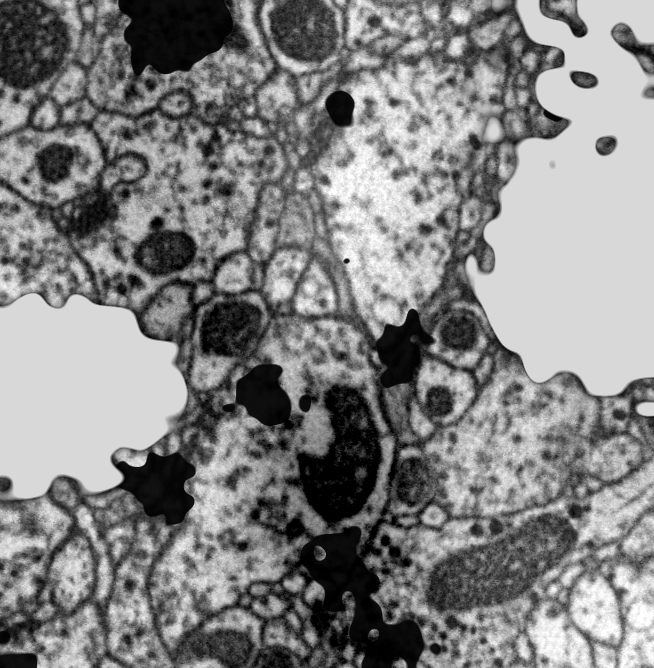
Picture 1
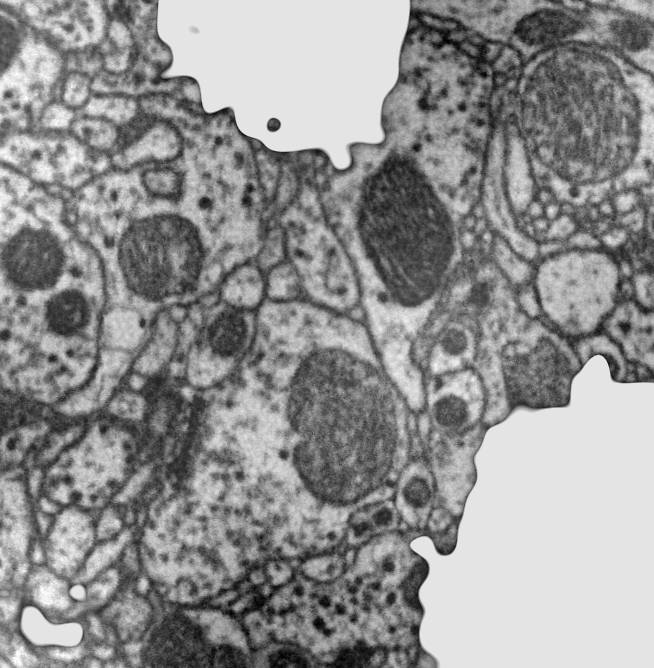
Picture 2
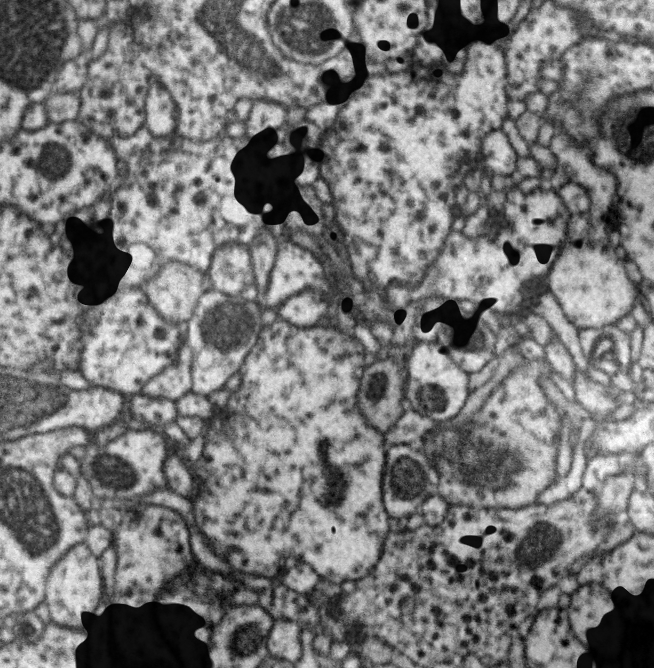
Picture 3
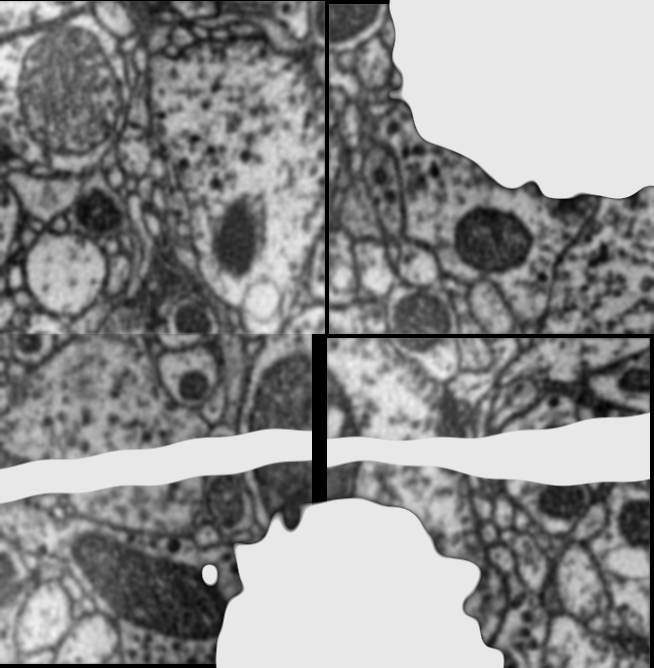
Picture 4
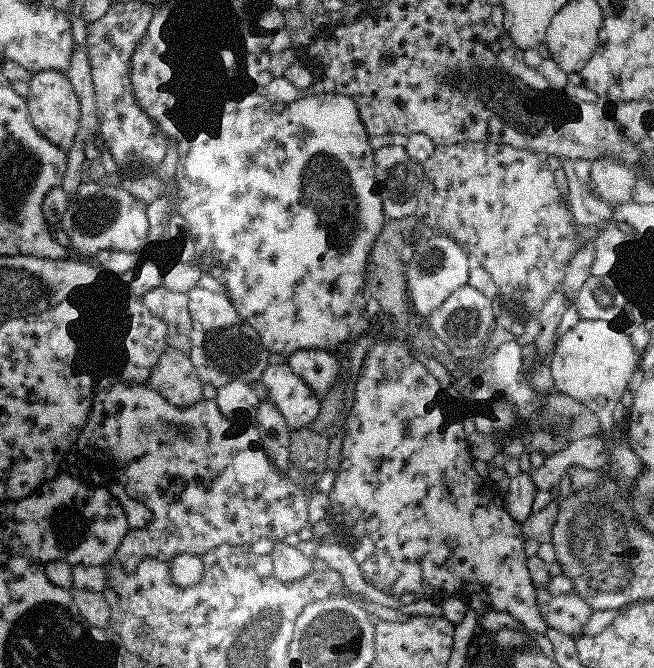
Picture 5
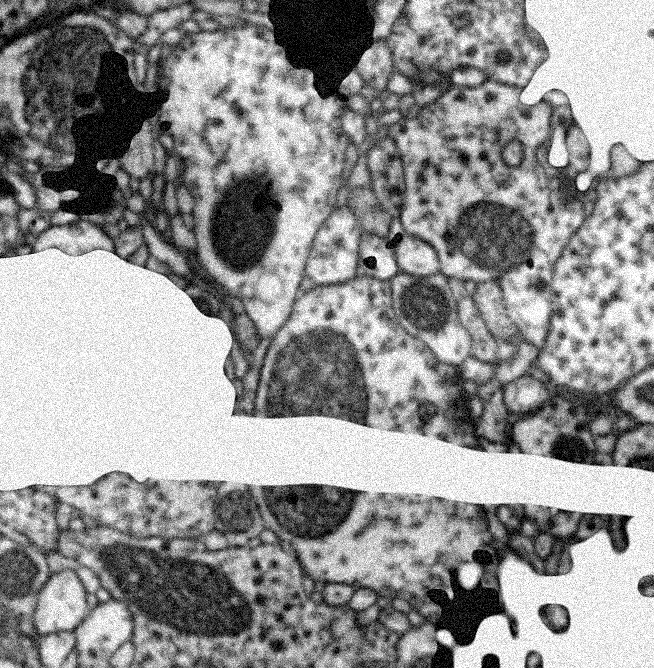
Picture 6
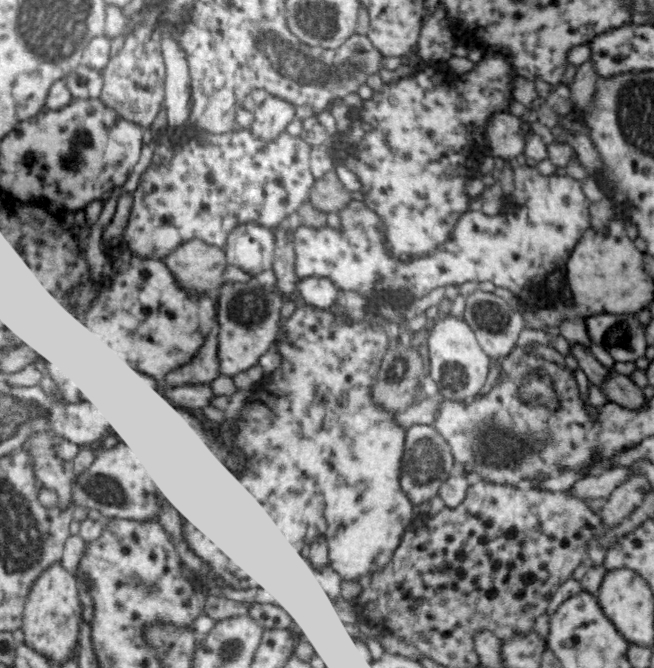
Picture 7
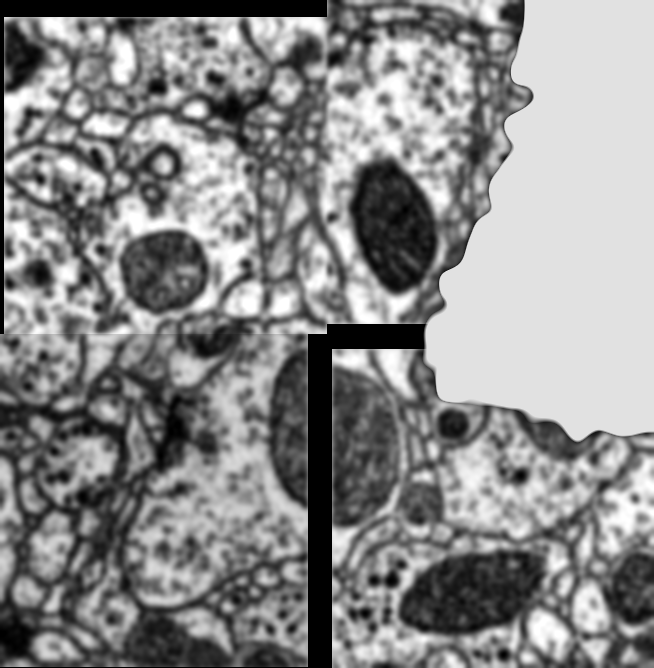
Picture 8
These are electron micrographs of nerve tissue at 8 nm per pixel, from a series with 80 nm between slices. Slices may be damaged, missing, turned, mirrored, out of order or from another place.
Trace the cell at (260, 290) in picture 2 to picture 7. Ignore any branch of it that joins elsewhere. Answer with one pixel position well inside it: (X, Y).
(249, 248)

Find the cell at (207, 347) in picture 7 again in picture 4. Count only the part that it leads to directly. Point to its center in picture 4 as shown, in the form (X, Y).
(476, 352)

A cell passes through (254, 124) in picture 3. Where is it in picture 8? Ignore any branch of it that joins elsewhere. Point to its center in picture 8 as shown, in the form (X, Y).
(287, 85)

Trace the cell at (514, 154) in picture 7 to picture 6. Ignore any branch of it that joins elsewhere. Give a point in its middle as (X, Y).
(136, 154)

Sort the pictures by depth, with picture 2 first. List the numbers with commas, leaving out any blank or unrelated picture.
2, 8, 6, 4, 1, 5, 3, 7

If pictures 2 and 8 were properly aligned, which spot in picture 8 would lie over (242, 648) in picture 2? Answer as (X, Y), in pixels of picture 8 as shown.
(223, 647)

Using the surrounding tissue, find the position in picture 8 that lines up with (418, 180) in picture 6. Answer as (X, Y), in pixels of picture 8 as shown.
(241, 216)

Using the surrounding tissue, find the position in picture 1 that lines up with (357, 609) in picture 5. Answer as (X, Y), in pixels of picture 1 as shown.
(334, 58)

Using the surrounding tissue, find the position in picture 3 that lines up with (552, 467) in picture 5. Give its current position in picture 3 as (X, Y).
(540, 184)

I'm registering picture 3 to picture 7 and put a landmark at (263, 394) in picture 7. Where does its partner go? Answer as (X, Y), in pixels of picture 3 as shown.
(234, 417)

